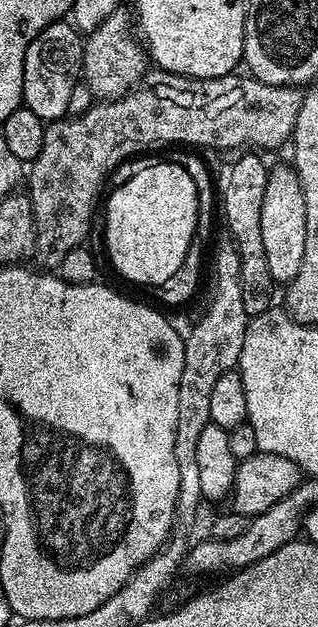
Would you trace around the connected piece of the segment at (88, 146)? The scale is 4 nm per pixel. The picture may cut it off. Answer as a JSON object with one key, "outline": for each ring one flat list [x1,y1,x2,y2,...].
{"outline":[[161,72,161,84,150,88,138,86,116,100,95,102,78,116,66,115,60,120,48,121,43,150,39,150,27,168,27,195,35,218,32,259,38,260,42,269,53,270,63,262,68,251,86,243,93,211,96,208,98,211,101,187,109,171,136,152,145,152,160,144,201,149,241,148,244,144,277,148,284,140,286,143,293,135,302,89,280,88,248,74,237,75,190,80,188,76]]}

